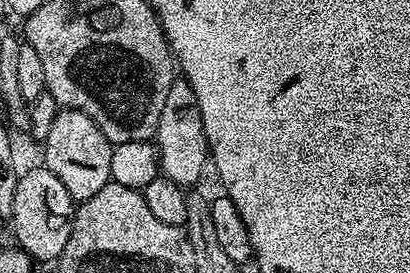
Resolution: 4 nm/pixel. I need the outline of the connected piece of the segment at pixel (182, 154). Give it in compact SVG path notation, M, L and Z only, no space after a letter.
M175 79L171 88L167 91L167 99L163 102L163 115L159 115L159 123L155 134L157 154L161 160L161 173L167 179L171 179L176 185L190 187L205 173L205 165L210 164L209 144L207 135L203 131L203 115L199 115L199 102L195 99L195 91L191 91L191 83L183 79Z

